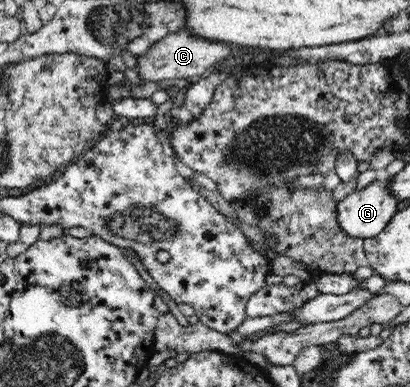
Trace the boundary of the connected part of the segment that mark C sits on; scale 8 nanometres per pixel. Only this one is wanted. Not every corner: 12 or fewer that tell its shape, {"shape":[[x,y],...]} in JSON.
{"shape":[[188,30],[157,41],[133,67],[142,79],[195,80],[232,44]]}

